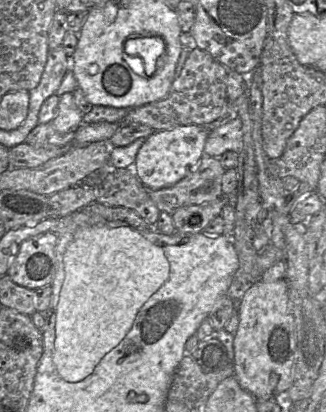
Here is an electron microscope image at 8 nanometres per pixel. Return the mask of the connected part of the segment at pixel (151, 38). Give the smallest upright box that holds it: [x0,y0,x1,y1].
[123,35,165,76]

